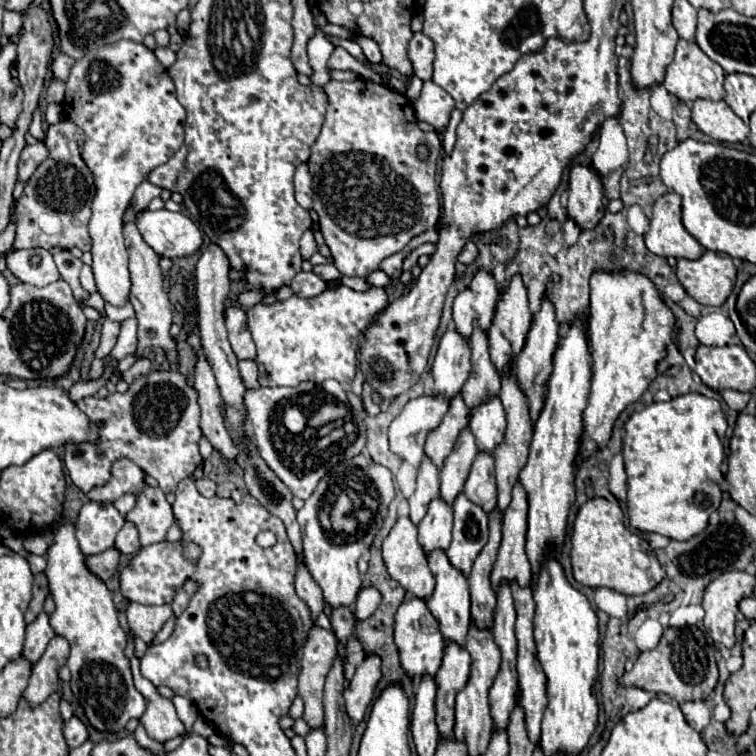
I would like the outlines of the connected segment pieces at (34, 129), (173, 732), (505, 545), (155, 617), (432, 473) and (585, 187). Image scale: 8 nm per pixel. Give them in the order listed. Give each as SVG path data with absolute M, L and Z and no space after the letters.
M38 106L36 112L32 114L32 124L30 124L28 132L30 132L36 140L44 140L44 130L42 130L42 110L40 110L40 106Z
M132 658L130 666L132 666L132 676L134 676L136 690L140 694L144 694L144 698L148 700L148 708L146 708L144 716L140 718L148 736L154 738L160 744L164 744L164 742L176 736L185 736L185 726L180 722L180 718L176 716L174 704L168 698L162 698L156 692L156 686L140 674L138 658Z
M516 482L512 490L512 502L504 510L502 544L490 576L494 588L498 588L500 580L516 580L520 586L530 586L532 568L526 556L526 530L528 530L528 494L524 492L524 486Z
M130 602L126 616L128 616L128 626L132 634L142 638L146 644L150 644L152 638L162 630L164 622L172 616L172 608L170 604L144 606L138 602Z
M424 456L424 460L420 462L420 468L418 468L416 490L408 498L408 502L410 502L410 520L414 524L420 524L420 520L424 518L424 514L428 510L430 500L438 496L438 488L440 488L440 472L438 472L436 464L432 464L432 460L428 456Z
M574 164L568 186L568 216L584 230L594 228L606 214L602 178L592 166Z

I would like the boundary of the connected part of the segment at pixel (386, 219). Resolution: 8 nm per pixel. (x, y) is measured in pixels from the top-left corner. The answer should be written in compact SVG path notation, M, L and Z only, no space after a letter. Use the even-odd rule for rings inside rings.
M358 78L356 82L328 82L324 90L328 94L326 120L308 160L314 190L314 210L318 212L320 232L330 248L334 266L346 276L366 276L378 270L384 258L404 250L414 236L438 226L440 200L434 174L442 144L436 132L422 132L418 128L412 102L388 86ZM422 144L430 150L428 160L418 158L416 148Z

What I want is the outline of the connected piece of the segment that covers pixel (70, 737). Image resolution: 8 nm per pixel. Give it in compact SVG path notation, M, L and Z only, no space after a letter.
M72 716L64 726L64 736L66 736L68 746L76 748L76 746L80 746L82 742L88 740L88 728L78 716Z

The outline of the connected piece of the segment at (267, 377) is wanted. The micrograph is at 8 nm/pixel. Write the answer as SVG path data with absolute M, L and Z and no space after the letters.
M346 286L326 288L316 298L300 298L292 294L284 302L264 304L246 310L248 330L256 344L260 386L298 386L300 382L338 380L350 386L356 374L358 336L388 304L384 288L356 292Z

